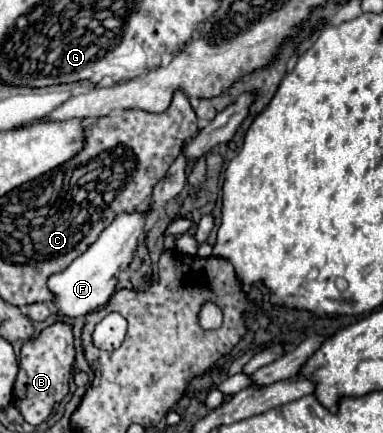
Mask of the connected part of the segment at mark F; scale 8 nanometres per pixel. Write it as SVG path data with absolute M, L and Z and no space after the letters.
M136 211L132 215L120 215L120 219L114 219L100 233L96 243L92 243L92 247L86 253L74 259L70 267L48 277L48 289L54 295L54 305L58 309L56 313L60 317L68 317L68 319L82 317L106 305L106 301L116 289L120 271L126 269L134 259L138 237L144 231L144 221L146 221L146 211Z

